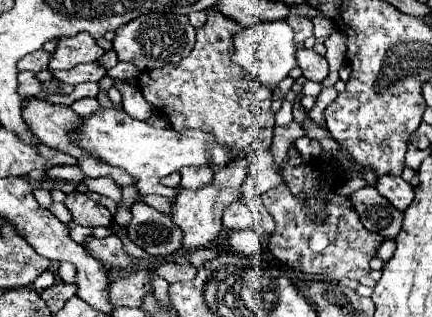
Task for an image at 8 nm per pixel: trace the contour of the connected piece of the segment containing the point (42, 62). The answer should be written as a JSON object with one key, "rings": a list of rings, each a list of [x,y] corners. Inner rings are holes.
{"rings":[[[37,49],[37,51],[29,53],[29,55],[25,55],[25,57],[17,63],[17,65],[19,65],[17,69],[19,69],[19,71],[33,71],[33,73],[37,73],[37,71],[41,71],[41,69],[47,69],[49,59],[51,59],[51,53],[43,51],[43,49]]]}

